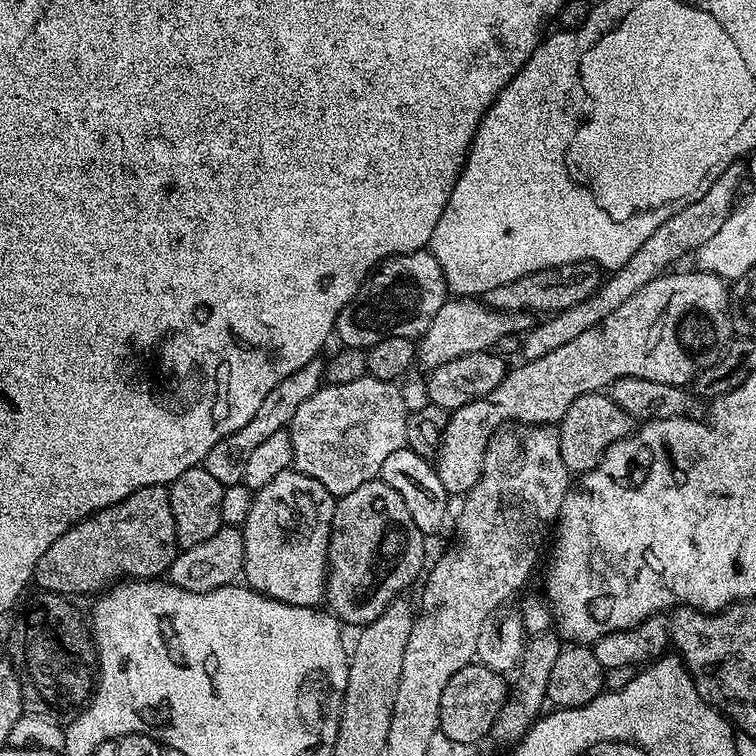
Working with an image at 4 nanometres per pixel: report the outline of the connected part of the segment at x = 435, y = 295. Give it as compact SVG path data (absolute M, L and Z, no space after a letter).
M430 250L389 256L369 272L358 294L338 314L335 339L340 339L343 347L367 350L387 336L420 338L449 296L442 266Z

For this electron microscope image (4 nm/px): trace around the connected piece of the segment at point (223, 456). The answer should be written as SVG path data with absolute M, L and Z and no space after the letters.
M317 358L311 360L306 366L302 366L302 370L294 370L294 374L290 374L290 378L282 378L282 382L278 382L278 386L274 386L274 390L270 390L270 394L266 394L266 402L262 402L262 406L258 406L258 414L254 414L254 418L250 418L250 422L246 422L246 426L242 426L242 430L234 430L234 434L230 434L226 438L222 438L222 442L218 442L218 446L214 446L214 450L210 450L210 454L206 454L203 468L212 477L218 478L218 482L222 485L241 483L246 474L246 461L249 460L250 453L264 439L270 438L270 434L278 434L289 427L291 419L298 411L298 406L313 397L325 383L325 367L325 361Z

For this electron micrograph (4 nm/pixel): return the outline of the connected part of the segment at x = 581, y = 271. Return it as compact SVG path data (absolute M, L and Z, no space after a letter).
M587 260L557 268L538 270L514 282L506 282L506 286L494 286L494 290L484 293L482 300L494 311L555 314L570 306L578 306L578 302L586 302L586 298L593 296L601 283L602 270Z

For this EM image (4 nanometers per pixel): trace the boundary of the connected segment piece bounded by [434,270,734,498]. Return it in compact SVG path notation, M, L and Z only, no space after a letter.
M669 271L646 282L646 286L642 286L638 294L630 294L630 298L626 298L626 302L622 302L622 306L618 306L614 314L606 314L600 324L578 334L574 342L566 342L566 346L558 346L558 350L550 350L550 354L542 358L524 360L517 368L509 367L502 382L498 382L498 386L490 390L490 394L455 409L449 415L448 425L442 434L440 453L434 461L438 478L442 478L442 486L447 492L460 498L469 492L474 482L478 482L490 438L509 422L552 426L561 420L578 398L607 389L618 378L646 378L650 382L688 386L700 372L714 367L734 336L729 285L709 272L676 271Z

